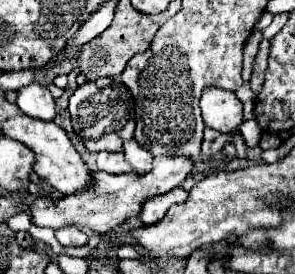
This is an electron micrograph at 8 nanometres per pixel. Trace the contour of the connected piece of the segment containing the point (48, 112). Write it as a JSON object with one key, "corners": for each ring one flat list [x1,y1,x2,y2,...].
{"corners":[[30,83,18,91,16,105,22,109,22,113,26,113,28,117,34,117,34,119,52,121,56,117,54,97,50,95,50,91,46,87,36,85,36,83]]}

